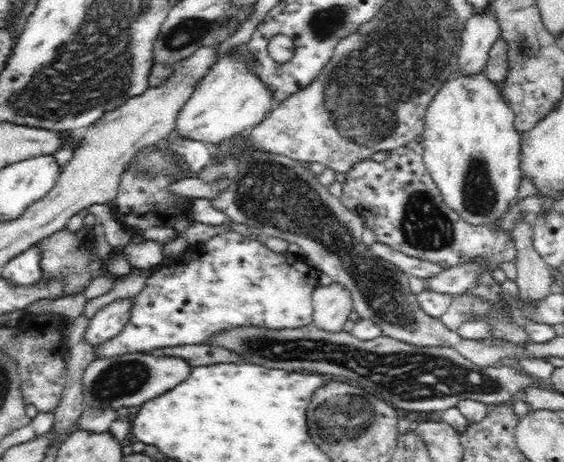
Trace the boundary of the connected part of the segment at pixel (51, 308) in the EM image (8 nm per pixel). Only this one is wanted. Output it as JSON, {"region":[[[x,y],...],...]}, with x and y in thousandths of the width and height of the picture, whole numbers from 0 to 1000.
{"region":[[[151,636],[135,641],[106,641],[98,647],[62,647],[48,665],[37,669],[43,675],[66,677],[66,682],[108,680],[121,688],[133,688],[147,680],[152,662]]]}

